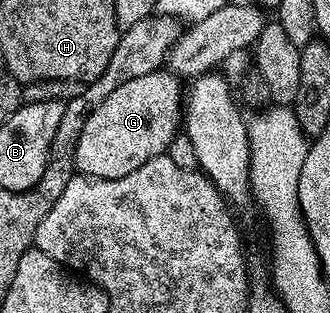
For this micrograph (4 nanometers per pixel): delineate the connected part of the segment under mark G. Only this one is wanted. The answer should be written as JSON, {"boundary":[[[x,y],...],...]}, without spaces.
{"boundary":[[[158,70],[151,74],[143,74],[139,78],[131,78],[131,82],[123,82],[116,90],[111,90],[103,102],[93,105],[93,112],[85,119],[83,130],[77,139],[73,167],[82,176],[91,176],[95,180],[114,180],[131,174],[131,170],[139,170],[147,162],[157,156],[168,153],[169,143],[179,134],[183,124],[183,84],[173,72]]]}

